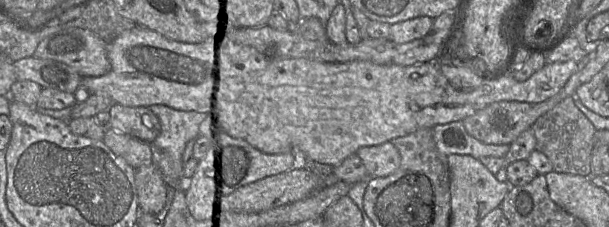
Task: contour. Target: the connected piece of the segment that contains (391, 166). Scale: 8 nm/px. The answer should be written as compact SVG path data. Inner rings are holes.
M392 141L376 146L361 147L358 156L365 164L369 177L385 177L395 172L401 163L401 156Z

